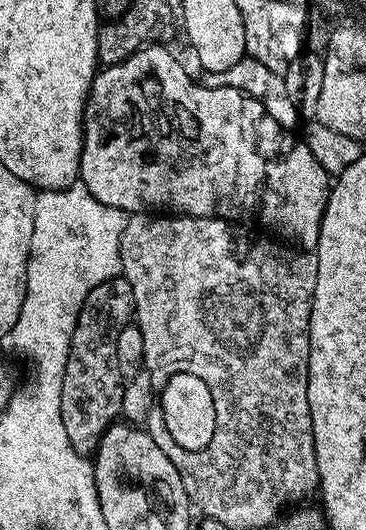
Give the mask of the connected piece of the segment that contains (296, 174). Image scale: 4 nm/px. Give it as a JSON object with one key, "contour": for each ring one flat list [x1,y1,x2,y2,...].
{"contour":[[162,44,146,45,144,49,138,49,136,53,131,53,121,63,100,68,98,72,96,72,95,79,91,82,91,90,87,93,87,102,83,108,83,146,81,147,81,159,79,160,79,181,82,185,86,187,98,201,114,209,120,209,120,211,126,215,134,215,144,211,166,211,168,214,181,217,219,217,223,221,230,221,232,223,248,223,247,221,252,221,253,224,260,225,260,227,255,227,266,231,268,234,274,235,280,242,290,243,292,246,298,247,303,251,318,250,319,236,321,235,321,219,323,218,323,212,327,206,329,174,321,167,321,163,317,163,317,159,313,159,313,151,309,151,309,147,302,140,295,141,294,136,296,134,290,129,283,129,281,123,277,123,277,120,269,115,257,98,253,98,249,94,245,94,241,90,234,89,233,87,217,87,216,89,210,89,209,87,201,85,198,80,193,79,193,81,191,81,190,75,183,70,182,63,179,62,169,50,163,48,167,47,164,47]]}

